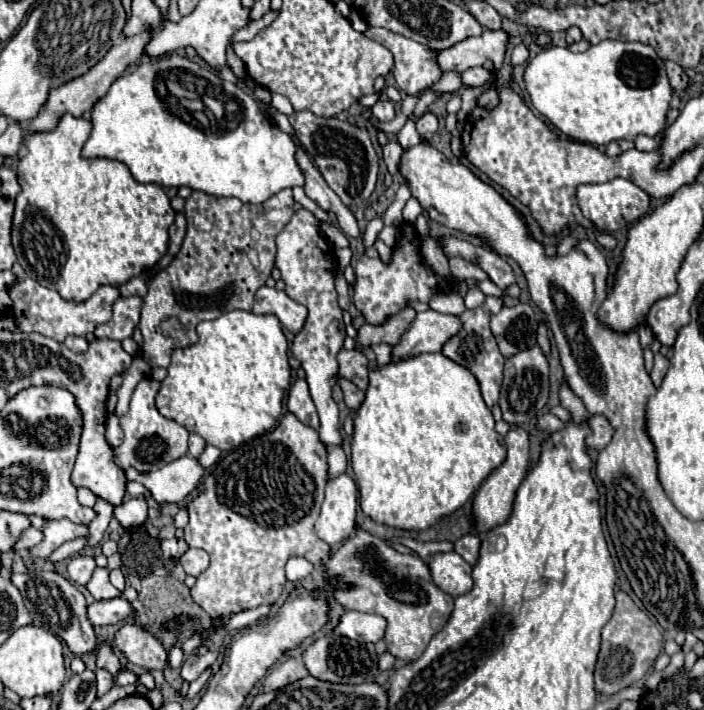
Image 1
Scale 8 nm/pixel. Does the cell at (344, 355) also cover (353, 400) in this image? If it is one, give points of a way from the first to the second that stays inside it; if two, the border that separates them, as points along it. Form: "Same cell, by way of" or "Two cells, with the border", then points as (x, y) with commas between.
Two cells, with the border (339, 379), (350, 380), (351, 382), (353, 382), (353, 384), (355, 384), (355, 386), (358, 386), (361, 390), (366, 391)

